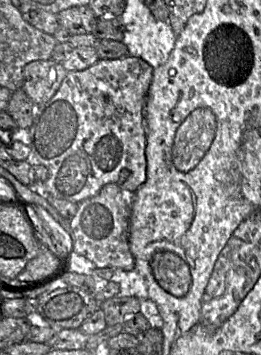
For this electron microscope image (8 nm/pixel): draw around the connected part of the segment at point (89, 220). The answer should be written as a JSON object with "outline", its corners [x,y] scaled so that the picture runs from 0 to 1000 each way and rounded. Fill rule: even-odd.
{"outline":[[[441,515],[398,521],[356,555],[303,569],[291,603],[272,617],[280,710],[330,724],[368,752],[425,752],[513,761],[517,732],[494,693],[498,555]]]}

